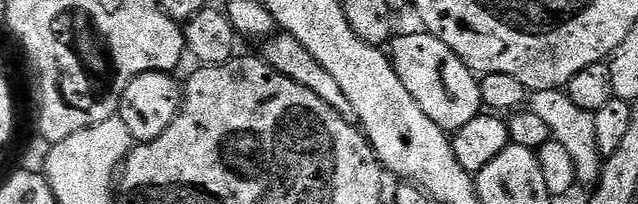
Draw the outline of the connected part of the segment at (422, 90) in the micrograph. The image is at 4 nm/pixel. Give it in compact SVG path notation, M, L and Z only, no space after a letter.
M425 30L410 34L395 35L388 46L388 57L394 64L396 76L412 92L412 100L420 104L420 112L428 116L441 130L453 132L464 128L468 120L472 120L480 113L479 107L450 106L450 62L458 62L456 52L448 48L448 44L439 37L432 36Z

